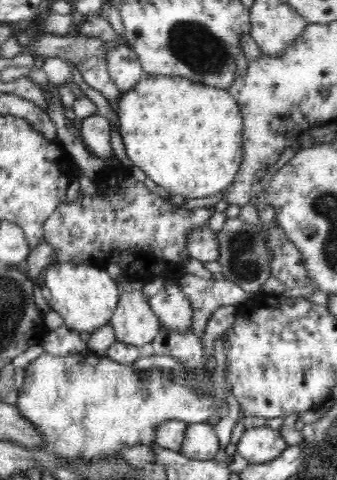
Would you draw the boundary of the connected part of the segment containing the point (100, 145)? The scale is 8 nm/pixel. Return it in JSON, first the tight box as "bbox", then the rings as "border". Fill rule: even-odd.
{"bbox":[79,113,113,160],"border":[[[99,113],[79,121],[80,137],[91,153],[107,160],[113,150],[111,149],[111,125],[109,120]]]}

